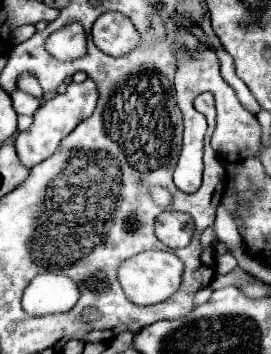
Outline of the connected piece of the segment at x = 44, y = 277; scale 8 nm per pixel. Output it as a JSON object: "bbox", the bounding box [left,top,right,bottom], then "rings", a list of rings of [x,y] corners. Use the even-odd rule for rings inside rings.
{"bbox":[22,273,80,316],"rings":[[[58,273],[36,275],[22,297],[24,311],[32,316],[70,311],[78,299],[80,291],[72,279]]]}

